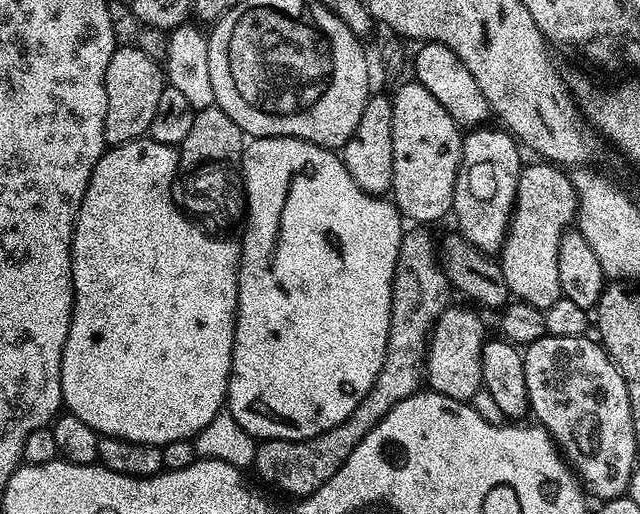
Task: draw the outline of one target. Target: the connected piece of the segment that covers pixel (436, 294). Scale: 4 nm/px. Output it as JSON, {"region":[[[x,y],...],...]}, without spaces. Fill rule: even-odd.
{"region":[[[424,228],[414,229],[417,229],[414,233],[406,232],[401,238],[401,250],[393,276],[391,331],[387,343],[387,355],[383,361],[383,367],[371,391],[363,399],[363,403],[359,403],[359,407],[355,407],[355,411],[346,421],[331,427],[331,431],[323,431],[323,435],[315,435],[306,441],[261,441],[257,446],[252,468],[257,469],[258,475],[267,484],[274,485],[275,488],[282,489],[285,493],[290,493],[290,498],[309,497],[315,491],[319,491],[319,487],[323,487],[323,483],[327,483],[327,479],[331,479],[331,475],[335,475],[335,471],[339,471],[339,467],[343,467],[343,463],[347,463],[351,451],[355,451],[355,447],[359,447],[361,440],[380,423],[383,415],[387,415],[387,411],[391,411],[391,407],[395,407],[395,403],[407,399],[412,393],[416,393],[422,388],[425,381],[425,350],[429,347],[429,337],[433,334],[433,328],[439,315],[451,304],[451,298],[449,298],[451,286],[449,280],[445,278],[444,271],[441,270],[439,245],[435,237],[433,241],[431,234],[421,230]]]}

